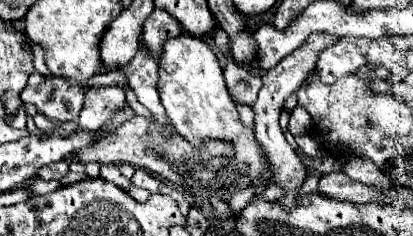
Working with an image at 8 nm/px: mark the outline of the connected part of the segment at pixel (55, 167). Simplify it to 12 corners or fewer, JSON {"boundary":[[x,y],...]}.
{"boundary":[[56,162],[40,168],[36,178],[60,180],[68,172],[66,162]]}

